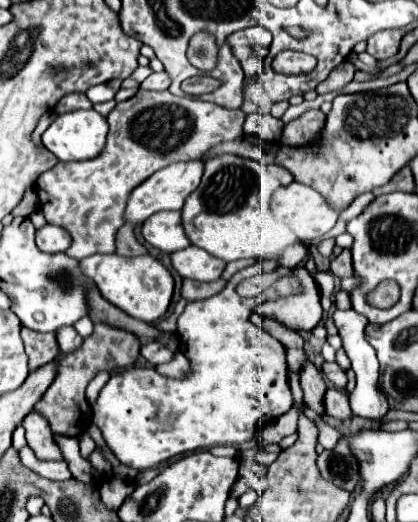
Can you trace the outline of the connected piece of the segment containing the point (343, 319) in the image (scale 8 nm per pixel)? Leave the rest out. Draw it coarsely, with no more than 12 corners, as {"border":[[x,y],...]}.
{"border":[[336,310],[334,322],[356,372],[352,412],[380,424],[388,398],[380,390],[368,318]]}

